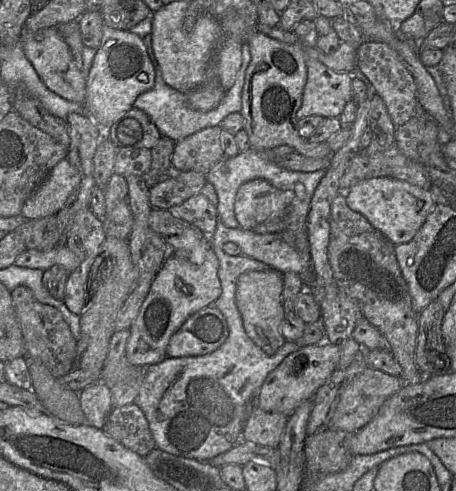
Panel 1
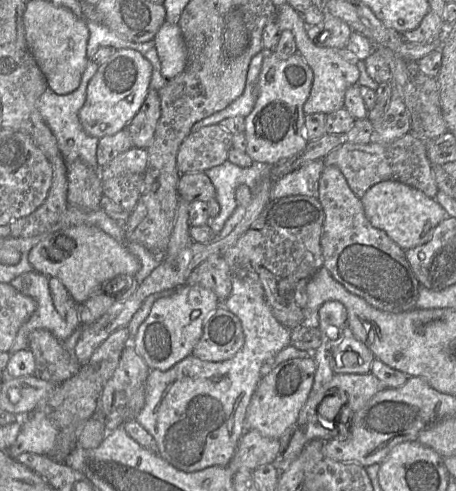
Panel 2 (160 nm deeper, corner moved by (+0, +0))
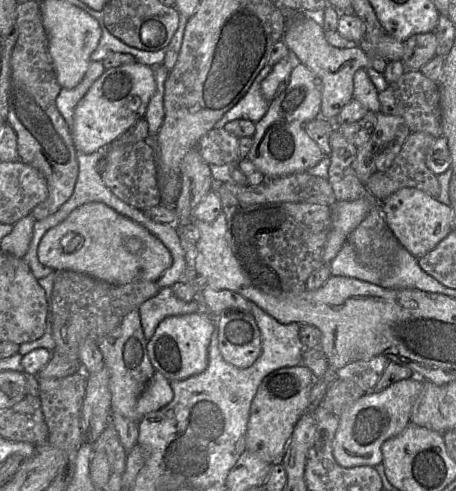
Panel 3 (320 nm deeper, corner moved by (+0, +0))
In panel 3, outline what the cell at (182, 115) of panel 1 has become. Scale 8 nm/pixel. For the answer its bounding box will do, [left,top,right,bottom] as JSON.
[214,64,271,128]

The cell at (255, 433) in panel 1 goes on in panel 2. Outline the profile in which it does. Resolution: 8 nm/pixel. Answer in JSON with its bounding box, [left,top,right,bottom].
[228,429,279,473]

